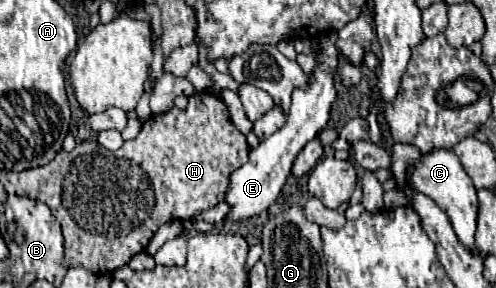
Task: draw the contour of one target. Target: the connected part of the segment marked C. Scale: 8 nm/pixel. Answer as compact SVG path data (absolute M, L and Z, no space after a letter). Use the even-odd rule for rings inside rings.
M432 148L428 154L422 154L412 170L410 182L414 188L426 196L430 196L438 208L442 208L454 226L456 236L470 248L474 250L474 230L476 230L476 214L478 214L478 196L476 188L462 170L462 164L458 156L448 150L448 148Z

